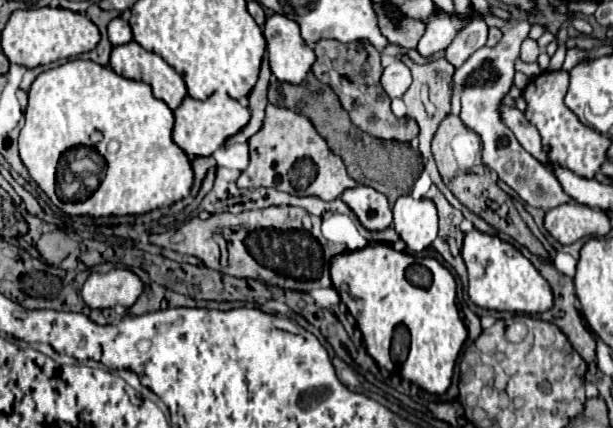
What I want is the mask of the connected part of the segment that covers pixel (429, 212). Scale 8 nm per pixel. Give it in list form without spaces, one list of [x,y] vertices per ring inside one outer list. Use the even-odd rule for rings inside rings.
[[[401,196],[393,206],[393,224],[409,252],[421,252],[437,238],[437,208],[431,200]]]

